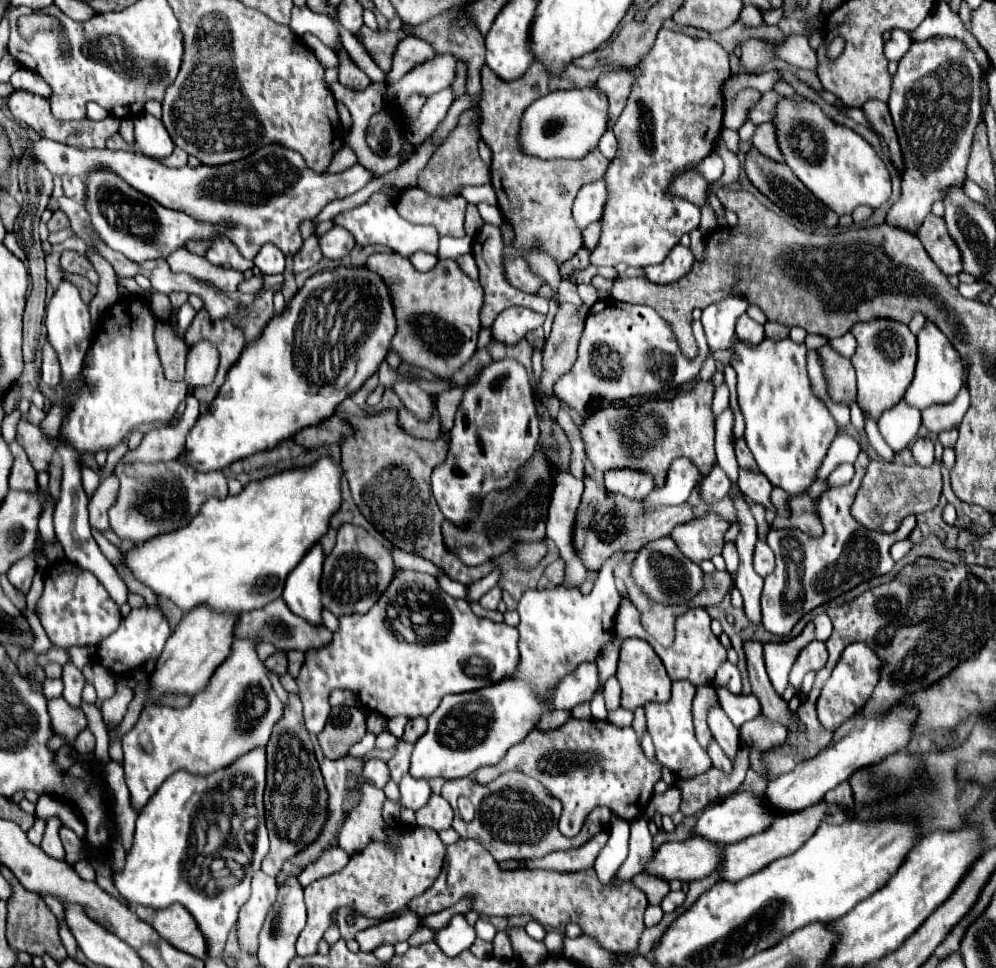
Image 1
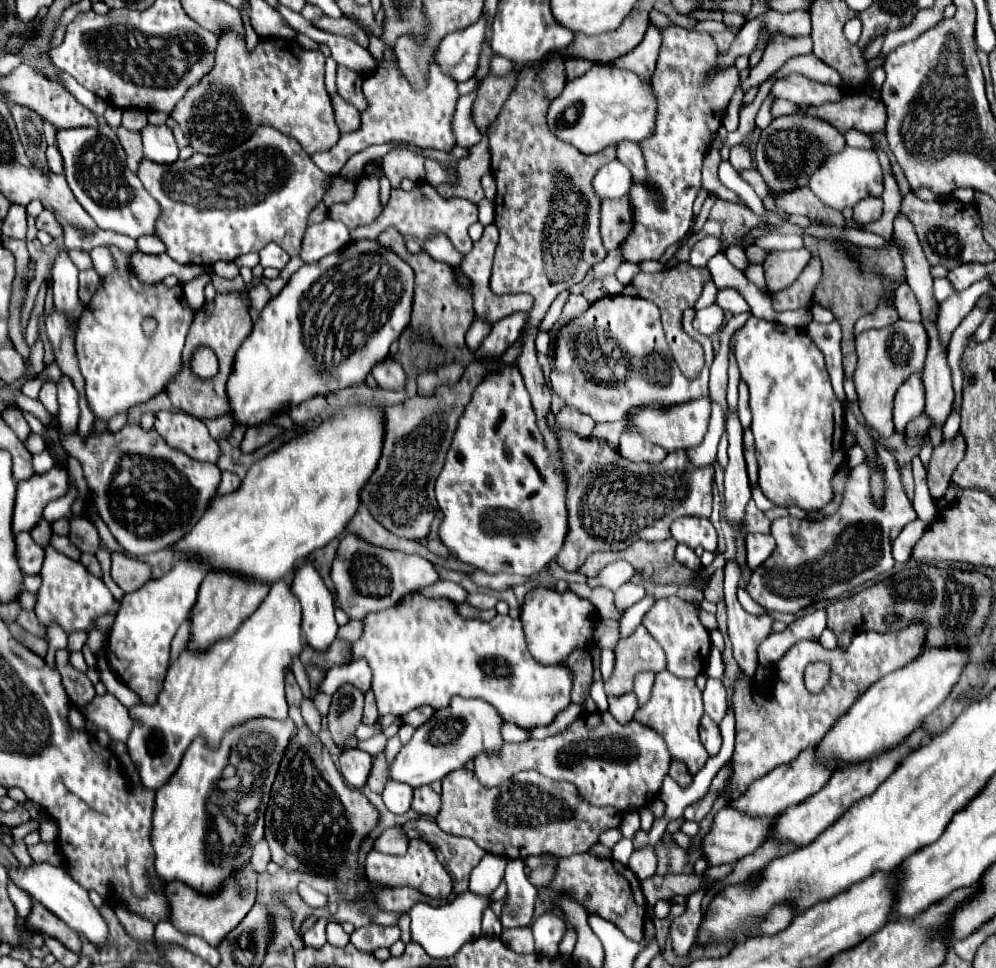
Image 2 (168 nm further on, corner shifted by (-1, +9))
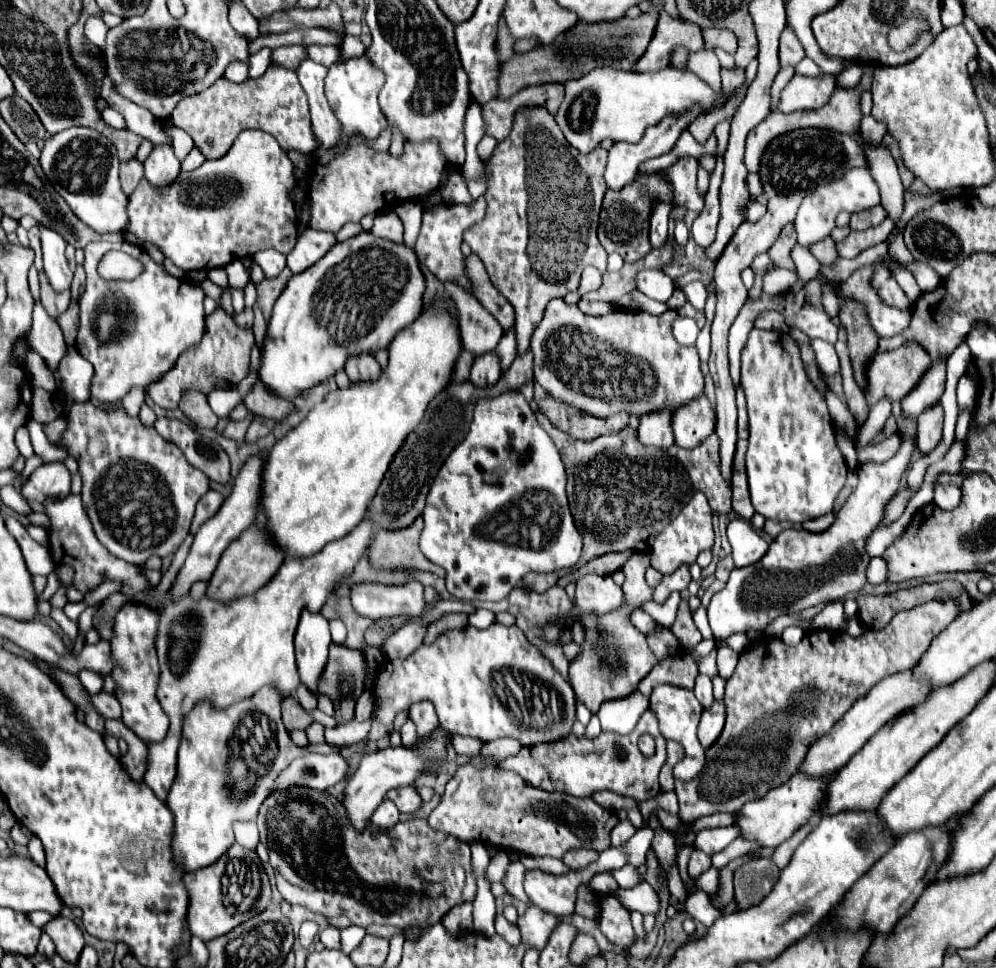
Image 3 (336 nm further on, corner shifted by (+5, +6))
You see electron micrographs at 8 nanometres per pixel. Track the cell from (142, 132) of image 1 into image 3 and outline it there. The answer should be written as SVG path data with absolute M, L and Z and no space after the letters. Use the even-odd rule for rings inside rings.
M169 145L153 147L151 155L145 161L145 179L155 187L163 189L169 187L181 171L181 161L173 155Z

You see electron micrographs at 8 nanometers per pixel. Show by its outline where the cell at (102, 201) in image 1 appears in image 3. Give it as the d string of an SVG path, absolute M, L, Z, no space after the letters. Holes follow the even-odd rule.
M71 127L45 141L39 159L55 191L67 201L71 211L99 233L121 233L127 225L129 199L119 185L119 157L115 145L89 127Z

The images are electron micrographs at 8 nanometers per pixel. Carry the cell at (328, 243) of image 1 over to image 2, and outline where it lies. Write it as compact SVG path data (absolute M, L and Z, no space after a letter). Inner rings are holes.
M327 218L307 228L305 238L303 238L303 250L299 256L305 262L317 262L323 256L341 252L349 242L351 242L351 234L345 228L345 224L333 218Z

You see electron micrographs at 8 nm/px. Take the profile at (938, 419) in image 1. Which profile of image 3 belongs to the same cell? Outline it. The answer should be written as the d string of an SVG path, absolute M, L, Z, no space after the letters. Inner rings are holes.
M899 435L887 437L879 443L869 443L857 449L857 465L867 465L867 463L883 463L887 459L891 459L891 455L897 453L901 443Z

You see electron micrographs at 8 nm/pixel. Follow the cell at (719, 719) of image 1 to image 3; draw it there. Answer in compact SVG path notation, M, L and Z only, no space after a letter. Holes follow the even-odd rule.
M697 675L695 679L695 689L693 689L695 697L699 699L699 703L703 707L709 707L713 703L713 687L711 687L711 679L707 675Z

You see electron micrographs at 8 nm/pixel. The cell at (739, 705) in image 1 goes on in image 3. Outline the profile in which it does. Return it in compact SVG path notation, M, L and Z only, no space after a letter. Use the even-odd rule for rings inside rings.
M735 634L726 639L725 641L717 641L716 640L716 645L715 648L719 648L723 645L730 644L730 647L734 649L736 652L741 653L747 647L749 647L749 639L746 634Z

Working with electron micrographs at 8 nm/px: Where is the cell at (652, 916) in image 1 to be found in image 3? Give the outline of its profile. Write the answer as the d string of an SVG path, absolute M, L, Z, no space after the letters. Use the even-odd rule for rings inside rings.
M697 891L697 893L689 895L689 899L687 899L687 915L693 917L695 921L703 923L705 927L711 927L713 921L715 921L721 913L719 913L717 907L713 907L713 903L711 903L711 899L709 899L707 893Z

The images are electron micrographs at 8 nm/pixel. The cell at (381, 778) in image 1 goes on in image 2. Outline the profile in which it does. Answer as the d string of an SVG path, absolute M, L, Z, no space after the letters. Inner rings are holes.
M345 748L339 756L339 768L349 786L363 788L373 768L373 756L359 748Z

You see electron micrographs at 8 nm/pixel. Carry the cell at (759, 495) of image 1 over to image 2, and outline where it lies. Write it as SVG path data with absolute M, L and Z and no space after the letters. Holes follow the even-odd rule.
M755 484L753 486L753 500L755 500L755 504L757 504L757 508L759 510L763 510L763 512L767 512L767 510L773 510L775 508L775 504L763 494L763 490L759 488L759 484Z

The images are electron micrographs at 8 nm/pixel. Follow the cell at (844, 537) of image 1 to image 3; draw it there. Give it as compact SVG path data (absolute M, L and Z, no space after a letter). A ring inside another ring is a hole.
M901 435L901 447L897 455L881 465L869 463L859 467L859 485L843 509L837 511L835 523L827 531L813 535L805 529L785 529L771 543L767 555L755 563L757 567L749 565L733 569L727 585L711 597L707 607L713 637L717 641L725 641L735 633L765 631L767 625L779 615L793 615L807 607L833 603L863 589L865 569L871 561L865 553L865 539L875 531L877 523L883 519L887 503L895 497L901 475L905 473L913 451L915 441L907 435Z

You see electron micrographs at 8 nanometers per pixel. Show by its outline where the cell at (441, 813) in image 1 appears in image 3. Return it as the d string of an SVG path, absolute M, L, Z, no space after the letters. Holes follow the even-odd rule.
M407 785L407 787L395 787L395 789L387 791L387 799L391 799L399 807L401 813L413 813L423 803L421 797L419 797L419 793L411 785Z

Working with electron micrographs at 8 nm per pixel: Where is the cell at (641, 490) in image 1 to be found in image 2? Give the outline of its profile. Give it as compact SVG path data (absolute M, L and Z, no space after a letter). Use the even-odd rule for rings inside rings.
M625 428L625 432L621 434L621 440L619 440L619 454L625 456L625 460L629 462L635 462L635 464L643 464L643 462L649 462L649 464L655 464L655 462L661 462L667 452L657 446L657 444L649 444L635 428Z

